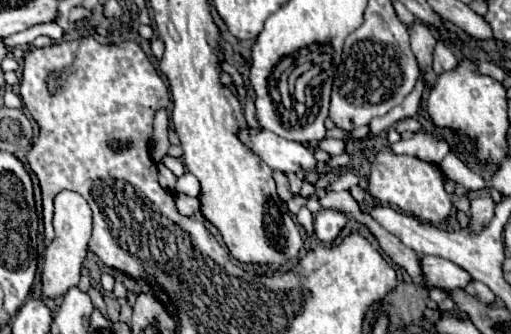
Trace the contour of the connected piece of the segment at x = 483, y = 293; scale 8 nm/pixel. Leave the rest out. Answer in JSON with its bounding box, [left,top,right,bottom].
[465,280,495,304]

